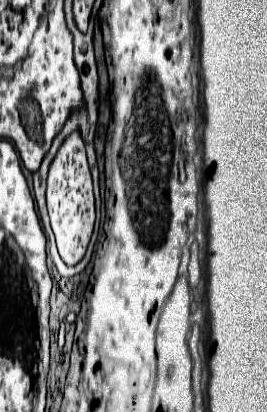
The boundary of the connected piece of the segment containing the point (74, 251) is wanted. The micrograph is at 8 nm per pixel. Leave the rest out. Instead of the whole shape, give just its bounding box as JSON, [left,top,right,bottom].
[46,132,94,264]

